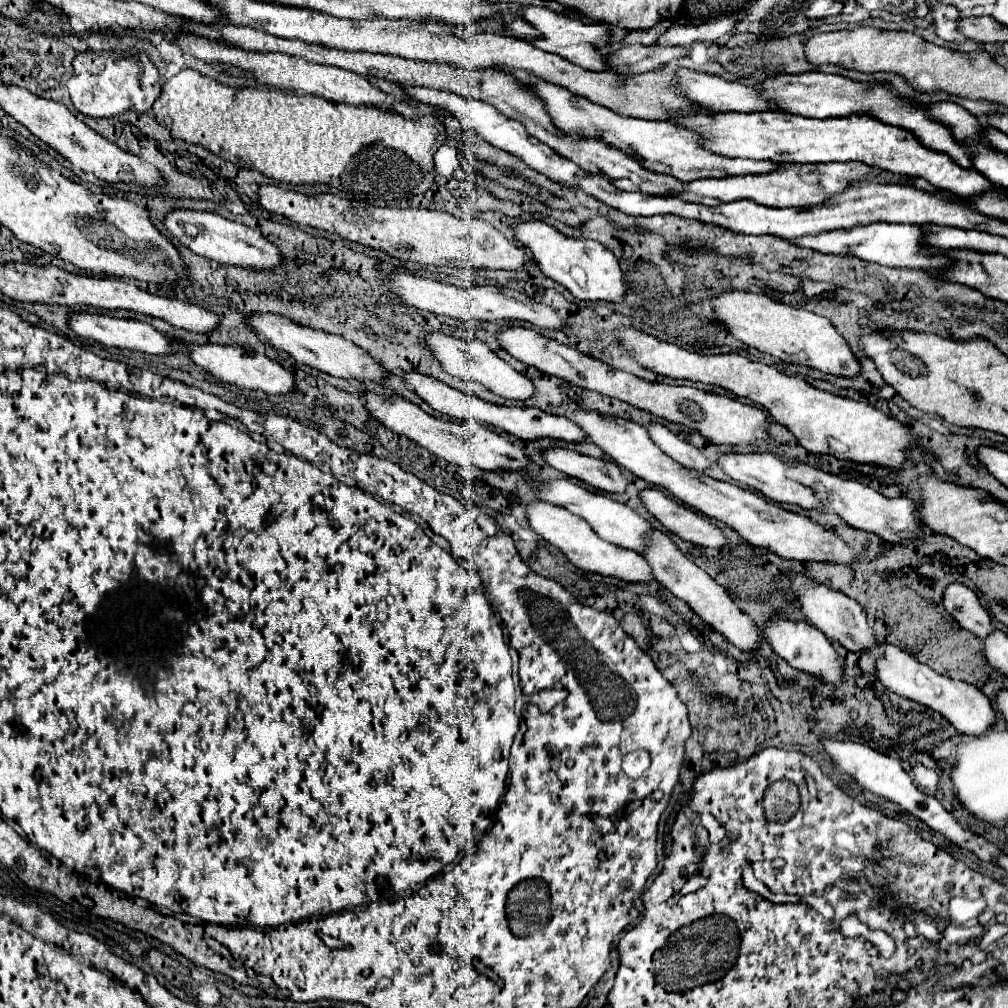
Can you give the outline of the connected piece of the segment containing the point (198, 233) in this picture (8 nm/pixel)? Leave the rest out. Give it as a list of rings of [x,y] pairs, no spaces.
[[[171,210],[163,216],[163,226],[167,232],[177,238],[183,246],[193,250],[199,256],[219,260],[223,264],[243,266],[243,268],[255,268],[255,270],[273,270],[281,264],[279,250],[275,244],[265,240],[259,230],[253,230],[245,224],[237,224],[233,220],[227,220],[215,212],[197,212],[197,210]]]

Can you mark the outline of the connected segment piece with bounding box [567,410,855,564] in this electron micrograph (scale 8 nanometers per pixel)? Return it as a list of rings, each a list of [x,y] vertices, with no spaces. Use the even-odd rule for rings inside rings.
[[[575,410],[567,414],[567,418],[585,432],[585,438],[589,442],[597,444],[607,456],[611,456],[615,464],[623,466],[625,470],[629,470],[631,474],[635,474],[645,482],[669,490],[683,504],[703,512],[705,516],[721,520],[753,546],[769,548],[771,552],[791,560],[819,560],[819,562],[839,562],[839,564],[851,564],[855,560],[855,552],[839,536],[815,524],[813,520],[783,510],[779,504],[767,502],[757,492],[743,490],[735,484],[709,478],[703,472],[693,472],[677,464],[675,460],[665,456],[665,452],[661,452],[657,444],[653,444],[643,426],[631,420],[619,416],[601,416],[597,412],[587,412],[587,410]]]

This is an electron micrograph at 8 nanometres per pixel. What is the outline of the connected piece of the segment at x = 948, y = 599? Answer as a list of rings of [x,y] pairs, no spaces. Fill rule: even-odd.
[[[953,582],[945,588],[943,606],[959,622],[961,628],[973,632],[977,638],[985,638],[993,630],[991,618],[979,604],[977,594],[961,582]]]

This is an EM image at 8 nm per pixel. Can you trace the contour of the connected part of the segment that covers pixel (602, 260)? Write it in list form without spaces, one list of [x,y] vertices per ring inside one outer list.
[[[527,220],[515,222],[509,226],[515,238],[521,242],[525,250],[529,250],[531,260],[539,266],[539,270],[565,286],[575,298],[579,300],[607,300],[607,302],[621,302],[625,296],[625,282],[619,268],[617,258],[611,250],[595,240],[577,240],[565,236],[563,232],[555,230],[553,226],[545,224],[543,220]]]

